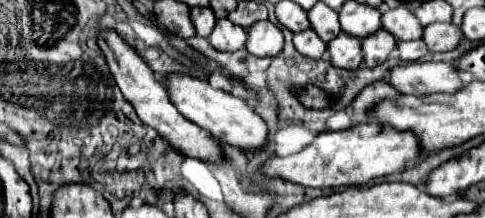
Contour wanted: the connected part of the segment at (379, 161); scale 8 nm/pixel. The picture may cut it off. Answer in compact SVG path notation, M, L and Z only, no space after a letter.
M360 123L344 131L318 133L308 147L290 157L268 157L264 163L264 173L268 177L280 177L304 187L336 189L364 185L370 179L402 171L408 163L420 157L420 145L416 139L412 139L412 133L396 133L394 129L380 127L376 123Z

